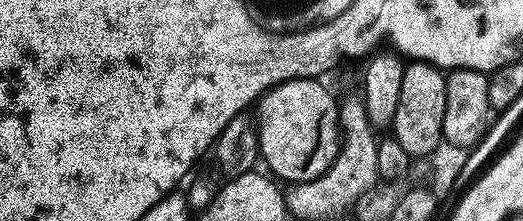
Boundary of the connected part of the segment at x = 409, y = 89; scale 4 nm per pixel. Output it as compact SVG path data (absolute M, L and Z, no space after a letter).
M410 61L403 72L403 85L399 92L399 108L395 108L395 120L391 136L410 159L428 159L442 145L443 118L447 103L446 75L429 62Z

